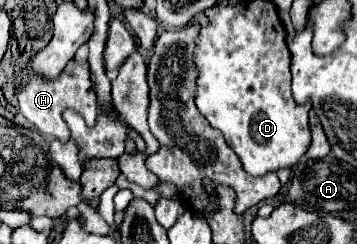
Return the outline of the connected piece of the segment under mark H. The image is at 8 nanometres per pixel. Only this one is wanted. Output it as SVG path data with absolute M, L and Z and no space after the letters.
M70 60L70 64L66 64L66 68L56 78L44 78L42 74L34 74L28 80L28 84L18 92L18 104L20 104L22 116L30 124L34 124L38 128L38 132L44 134L46 138L58 138L58 140L70 138L70 130L68 130L66 122L62 120L62 112L66 108L80 112L84 116L86 124L94 126L94 120L98 116L98 112L96 112L98 100L96 100L96 92L92 88L88 62L78 64L76 60Z

